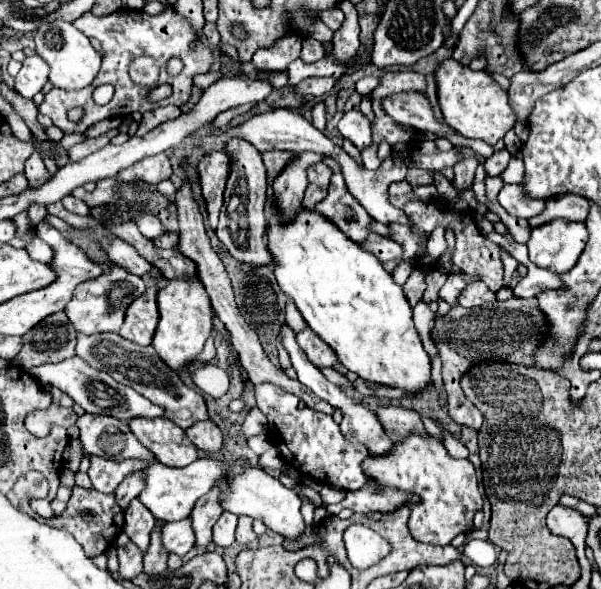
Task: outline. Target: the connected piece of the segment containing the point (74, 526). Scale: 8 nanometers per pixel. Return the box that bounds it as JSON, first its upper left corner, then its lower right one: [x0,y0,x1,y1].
[52,486,124,558]

